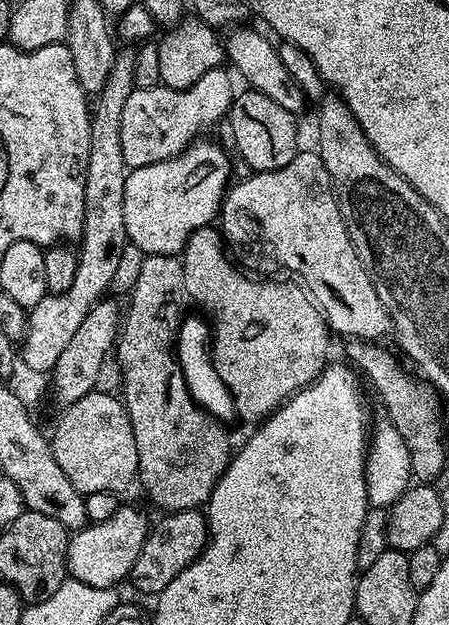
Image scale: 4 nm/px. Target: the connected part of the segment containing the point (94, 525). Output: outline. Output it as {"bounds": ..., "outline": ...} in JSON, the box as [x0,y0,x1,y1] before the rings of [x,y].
{"bounds":[66,503,150,589],"outline":[[[128,503],[121,504],[114,515],[105,521],[93,521],[69,536],[66,563],[68,577],[90,587],[110,589],[119,586],[119,581],[131,574],[134,563],[148,538],[150,520],[140,509]]]}

